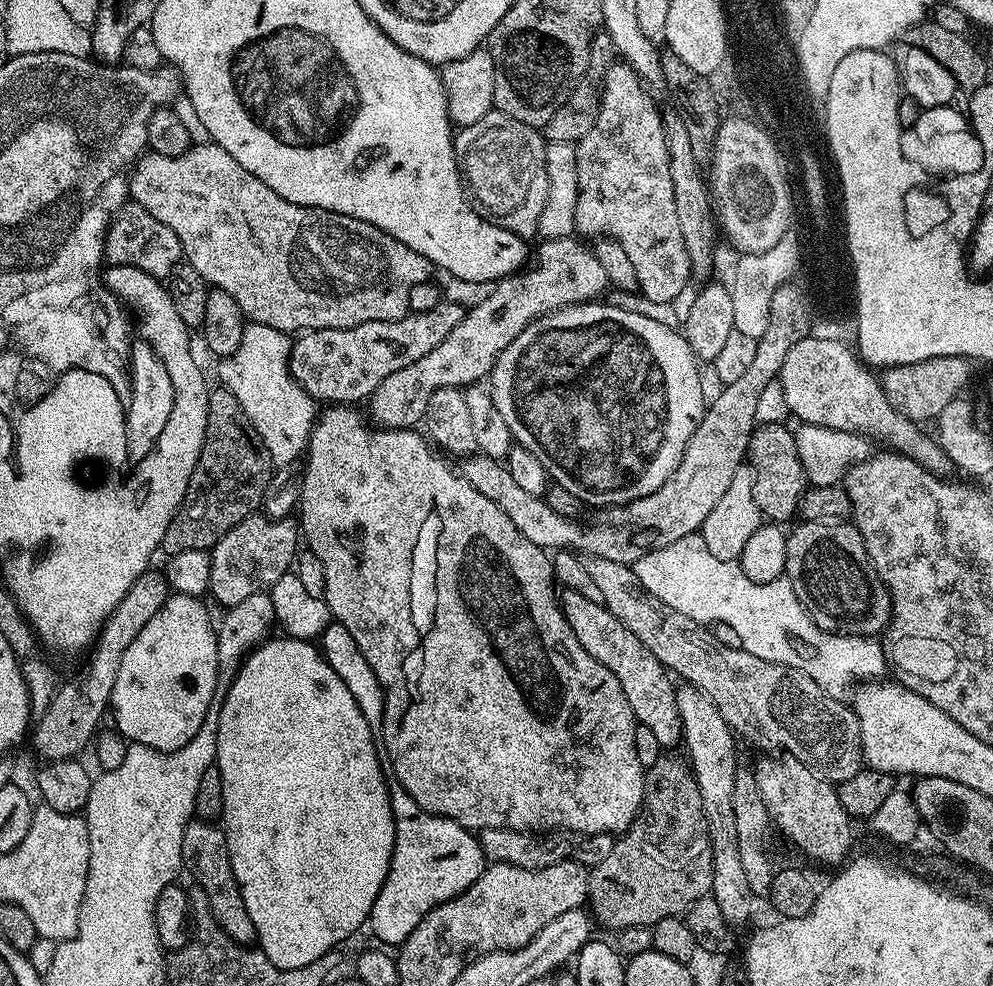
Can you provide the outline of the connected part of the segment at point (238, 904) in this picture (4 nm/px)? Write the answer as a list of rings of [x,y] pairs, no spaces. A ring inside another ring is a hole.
[[[190,822],[184,827],[182,834],[180,859],[186,872],[188,868],[189,874],[196,879],[197,886],[204,891],[204,896],[208,899],[208,908],[212,911],[212,920],[221,928],[217,929],[237,946],[251,945],[255,941],[256,931],[254,924],[250,922],[250,916],[246,914],[240,888],[236,885],[236,879],[232,877],[223,831],[212,822]]]

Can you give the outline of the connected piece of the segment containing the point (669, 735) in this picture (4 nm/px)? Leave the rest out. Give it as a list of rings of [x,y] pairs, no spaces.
[[[573,588],[565,589],[560,601],[567,624],[583,649],[618,678],[635,723],[637,720],[642,727],[649,728],[658,743],[679,745],[682,735],[680,712],[676,705],[677,689],[672,686],[664,665],[601,603],[588,600]]]

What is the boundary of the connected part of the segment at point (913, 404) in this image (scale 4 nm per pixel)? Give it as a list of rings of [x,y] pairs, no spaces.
[[[938,356],[930,360],[897,362],[883,369],[878,384],[882,395],[902,416],[912,422],[937,417],[950,401],[957,399],[972,376],[973,361],[967,356]]]

